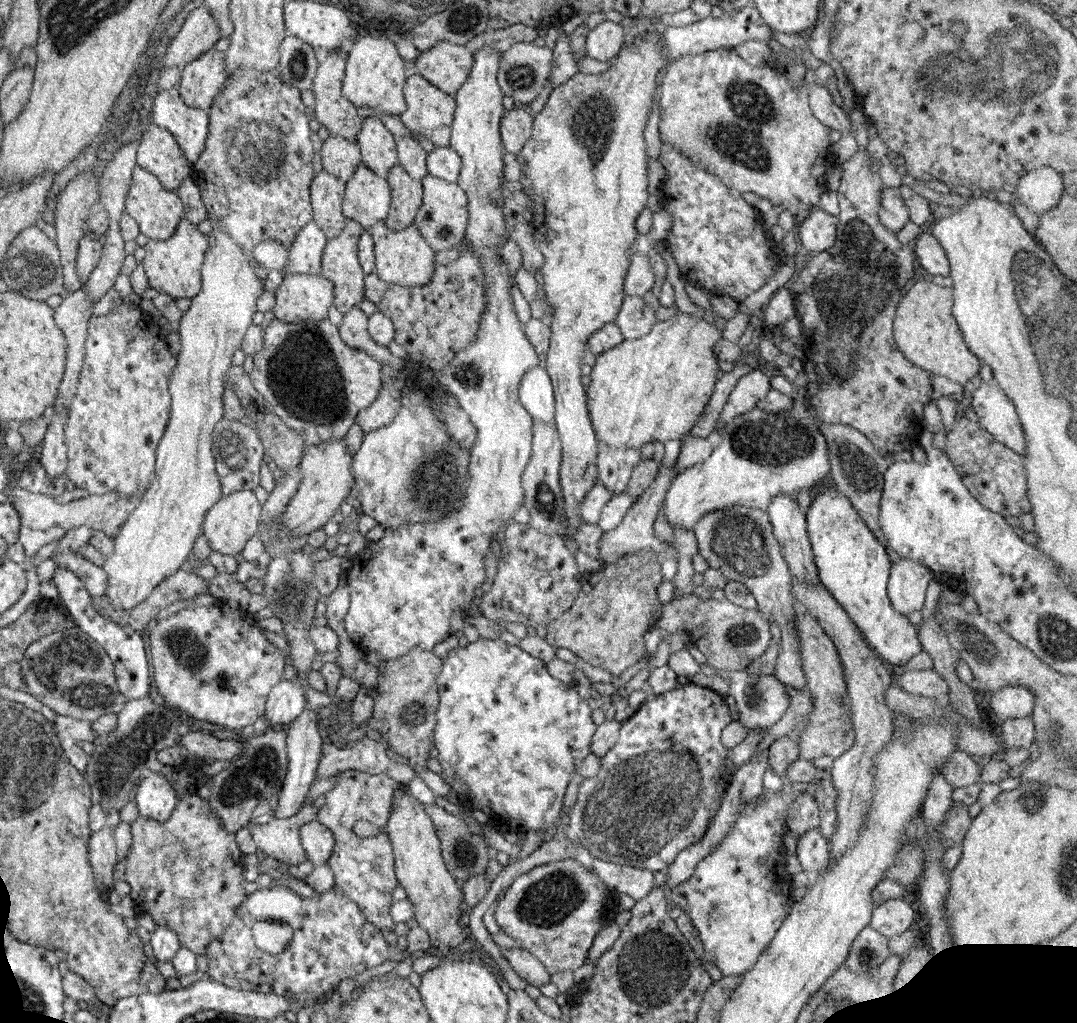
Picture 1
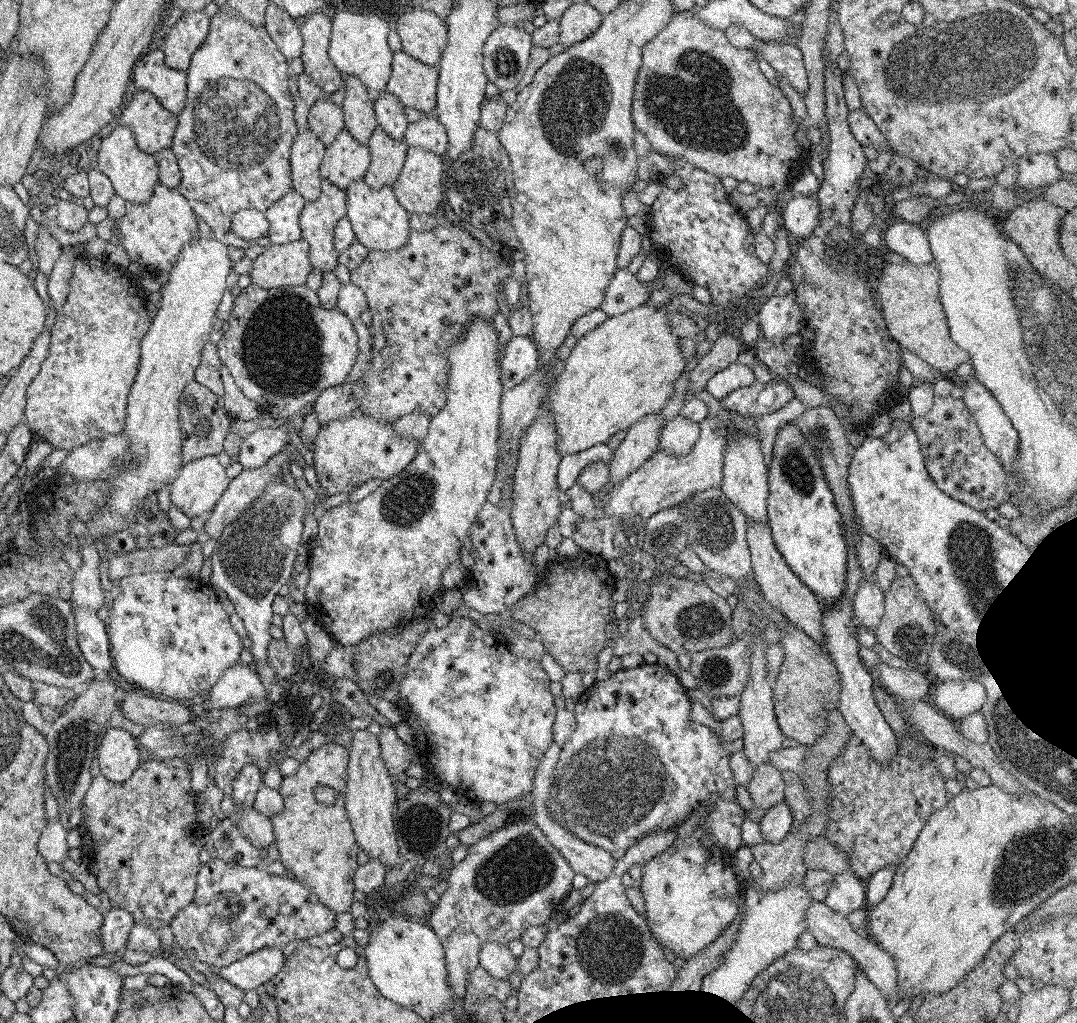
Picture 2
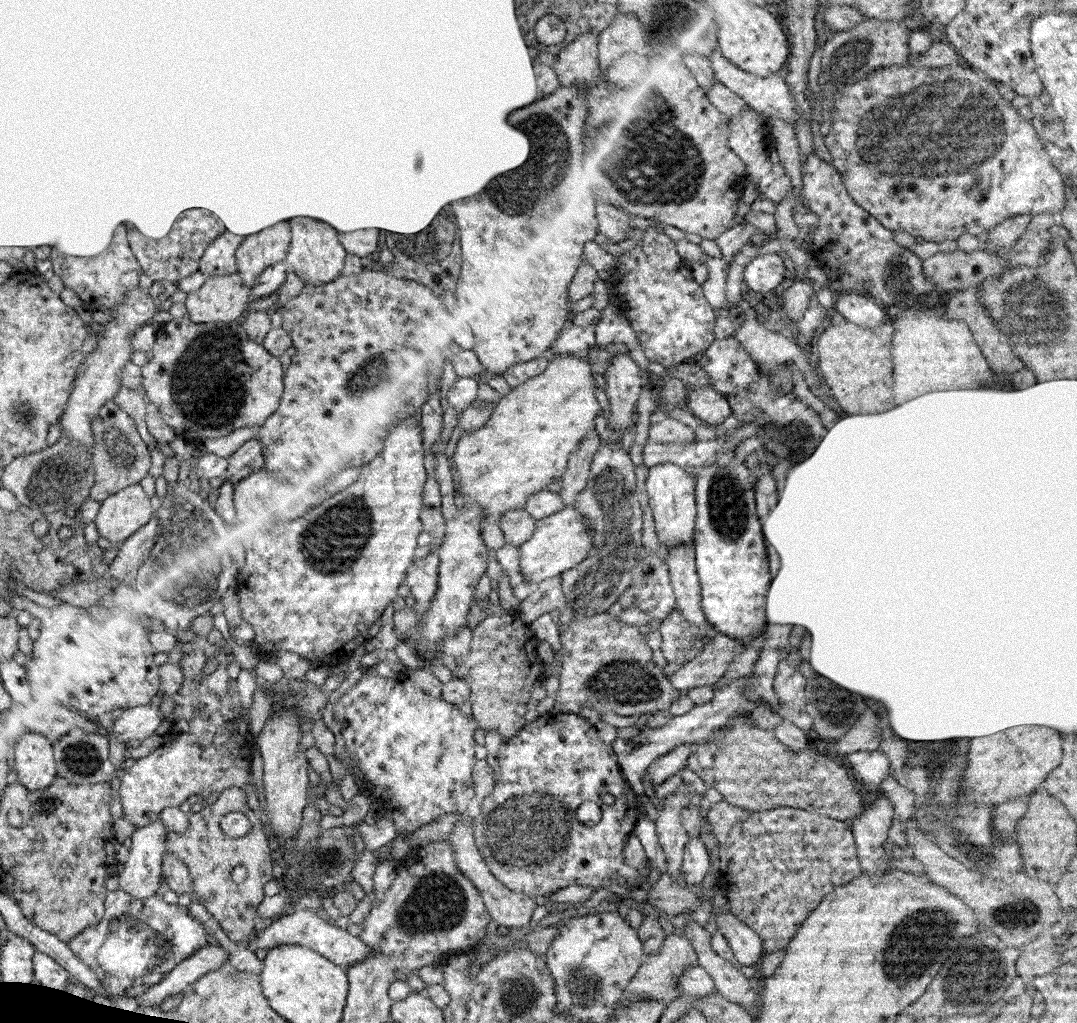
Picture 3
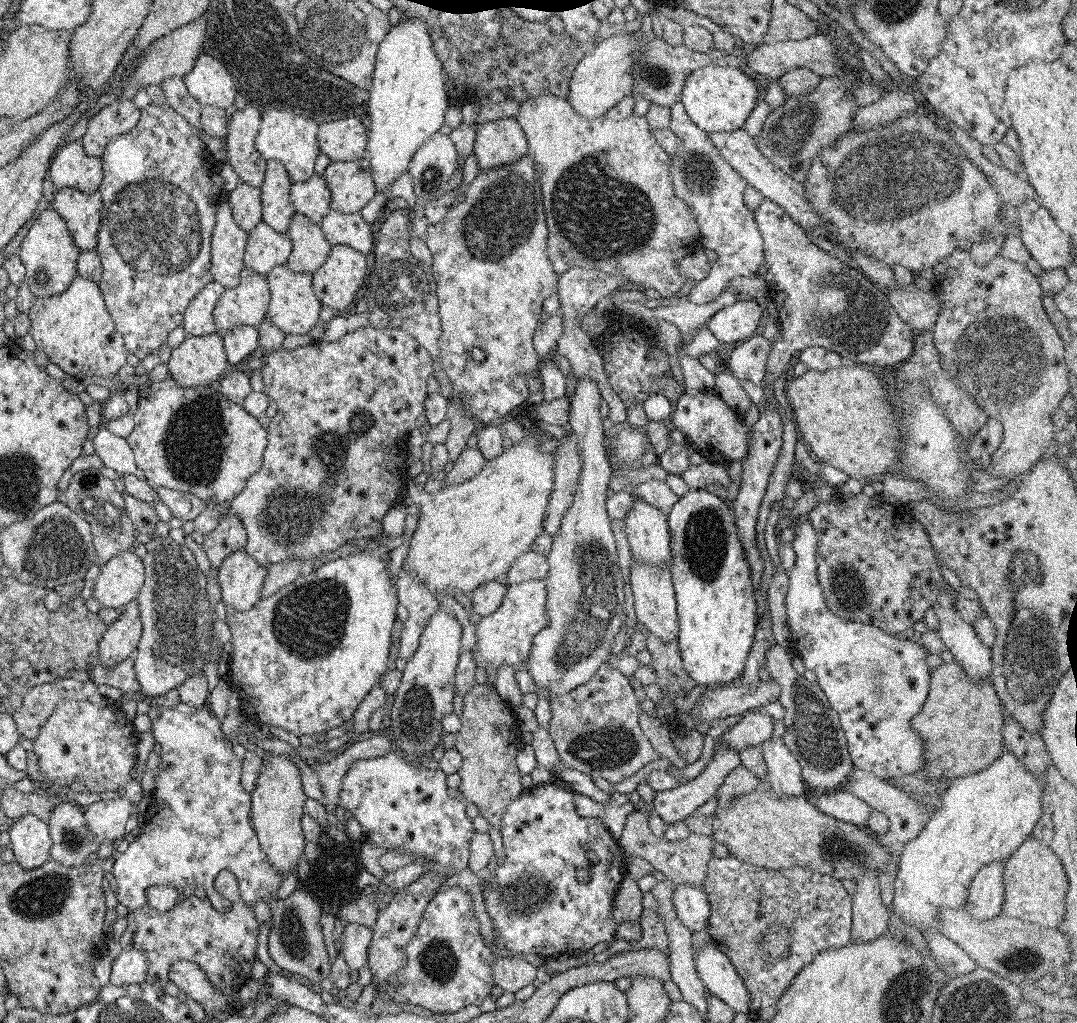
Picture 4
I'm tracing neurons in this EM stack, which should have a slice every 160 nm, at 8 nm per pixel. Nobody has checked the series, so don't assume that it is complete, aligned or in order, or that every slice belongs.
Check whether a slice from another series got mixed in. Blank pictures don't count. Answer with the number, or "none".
none

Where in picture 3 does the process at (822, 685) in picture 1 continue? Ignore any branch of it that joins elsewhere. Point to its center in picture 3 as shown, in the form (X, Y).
(752, 770)

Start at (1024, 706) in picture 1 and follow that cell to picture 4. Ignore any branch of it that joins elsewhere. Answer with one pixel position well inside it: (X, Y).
(844, 806)

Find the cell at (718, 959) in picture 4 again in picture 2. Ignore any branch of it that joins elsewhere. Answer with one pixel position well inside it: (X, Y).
(844, 895)

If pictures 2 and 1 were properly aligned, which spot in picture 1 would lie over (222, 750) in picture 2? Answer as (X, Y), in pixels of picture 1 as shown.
(263, 780)

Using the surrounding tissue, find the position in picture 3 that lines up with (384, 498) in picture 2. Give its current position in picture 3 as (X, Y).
(316, 529)

